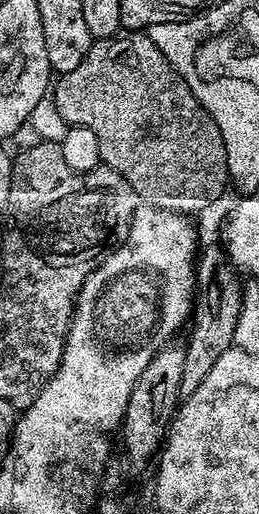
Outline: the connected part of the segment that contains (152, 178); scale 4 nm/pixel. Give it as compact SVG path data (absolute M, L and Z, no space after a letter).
M125 31L104 40L93 40L82 63L75 70L63 73L51 92L58 114L69 126L94 130L101 161L122 174L145 205L193 214L210 207L223 194L224 187L229 187L226 142L222 142L214 118L206 114L190 86L186 86L162 50L143 31Z

